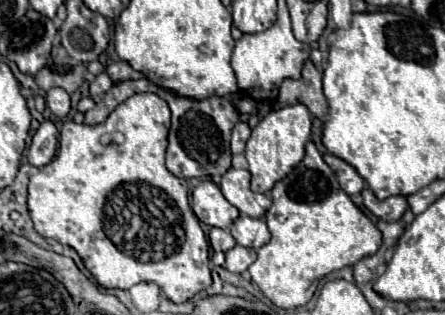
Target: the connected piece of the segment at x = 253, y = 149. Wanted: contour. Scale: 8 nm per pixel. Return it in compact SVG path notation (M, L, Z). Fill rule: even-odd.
M304 104L272 110L268 116L264 116L258 122L258 126L252 130L252 136L244 152L250 164L254 192L260 194L270 192L278 180L282 180L294 166L298 166L298 162L304 158L304 146L310 140L310 128L312 128L312 118Z

